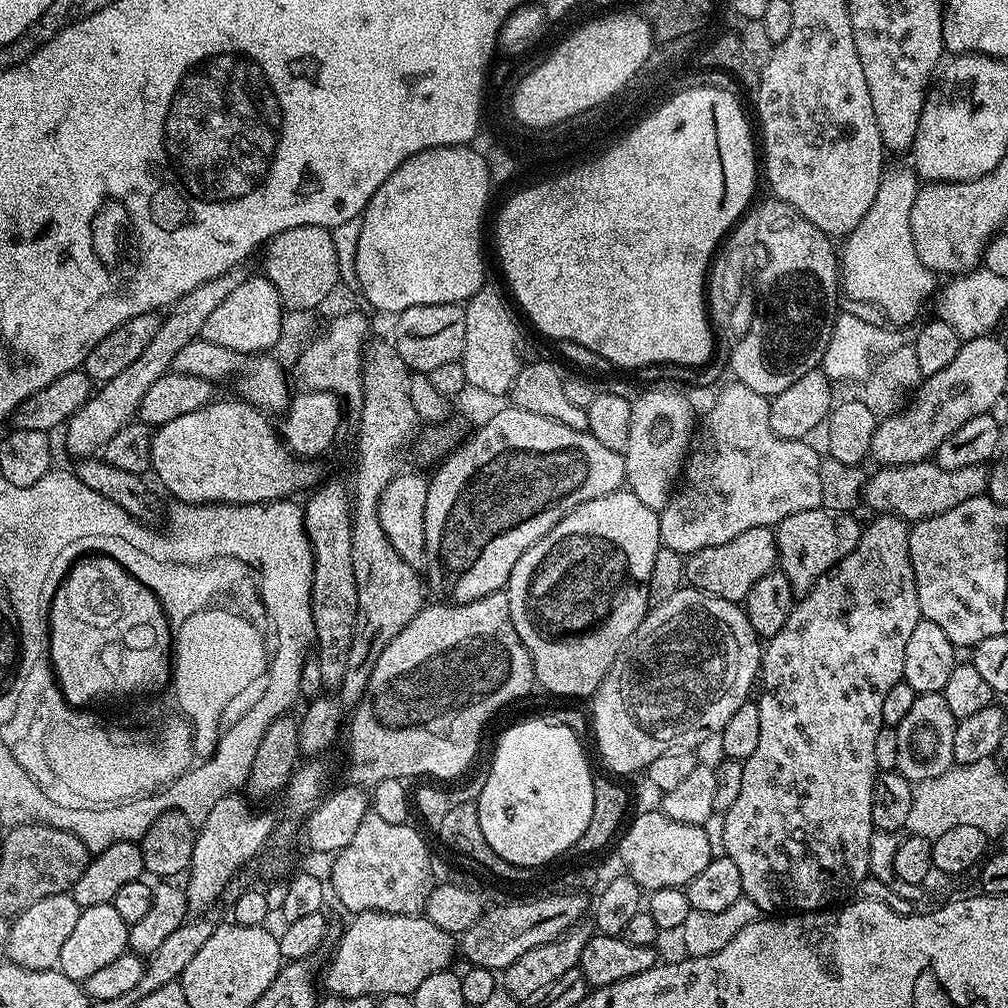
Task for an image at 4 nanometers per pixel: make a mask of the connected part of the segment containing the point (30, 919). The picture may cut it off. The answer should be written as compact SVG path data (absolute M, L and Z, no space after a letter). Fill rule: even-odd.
M50 894L50 898L41 898L34 902L34 906L26 906L9 923L8 941L2 950L3 955L11 963L22 966L31 972L56 968L60 963L62 946L66 943L66 937L74 931L74 925L78 922L80 913L78 902L74 902L71 894Z

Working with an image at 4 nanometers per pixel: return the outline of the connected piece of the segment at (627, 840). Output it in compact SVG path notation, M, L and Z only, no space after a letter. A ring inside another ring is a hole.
M659 810L634 816L631 817L632 825L630 820L619 837L620 860L624 863L623 871L631 880L638 882L641 890L653 892L666 886L684 888L691 880L698 878L698 873L706 870L712 861L710 838L706 838L702 824L674 822L674 818Z

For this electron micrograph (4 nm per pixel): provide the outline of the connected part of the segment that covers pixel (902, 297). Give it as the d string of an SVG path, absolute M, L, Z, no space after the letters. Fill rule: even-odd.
M885 171L878 194L874 194L874 203L866 210L866 218L854 226L851 234L843 237L844 249L841 247L838 252L843 295L880 307L892 326L915 325L916 315L928 299L933 299L938 288L937 273L922 266L922 258L918 258L918 250L914 250L910 210L914 206L918 180L911 171L908 172Z

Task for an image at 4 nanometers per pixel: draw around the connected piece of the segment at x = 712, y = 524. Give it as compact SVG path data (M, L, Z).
M731 383L719 389L716 405L705 414L704 425L701 423L695 433L682 479L669 504L658 513L661 545L681 554L706 550L706 546L722 546L722 542L738 538L742 530L772 528L790 518L790 514L798 514L798 510L814 510L822 505L822 485L818 479L821 453L816 453L807 439L778 438L770 430L769 397L750 390L745 384Z

